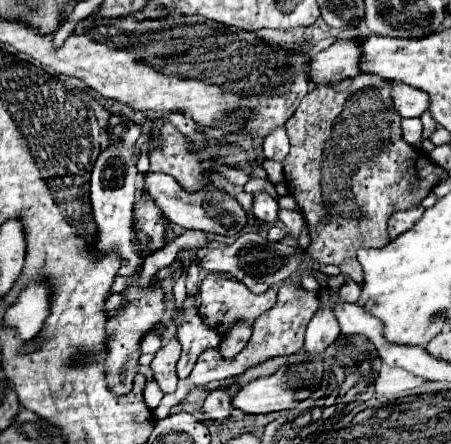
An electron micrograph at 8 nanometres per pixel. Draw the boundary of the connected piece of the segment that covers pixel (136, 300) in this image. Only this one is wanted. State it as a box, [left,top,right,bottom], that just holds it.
[106,282,164,396]

